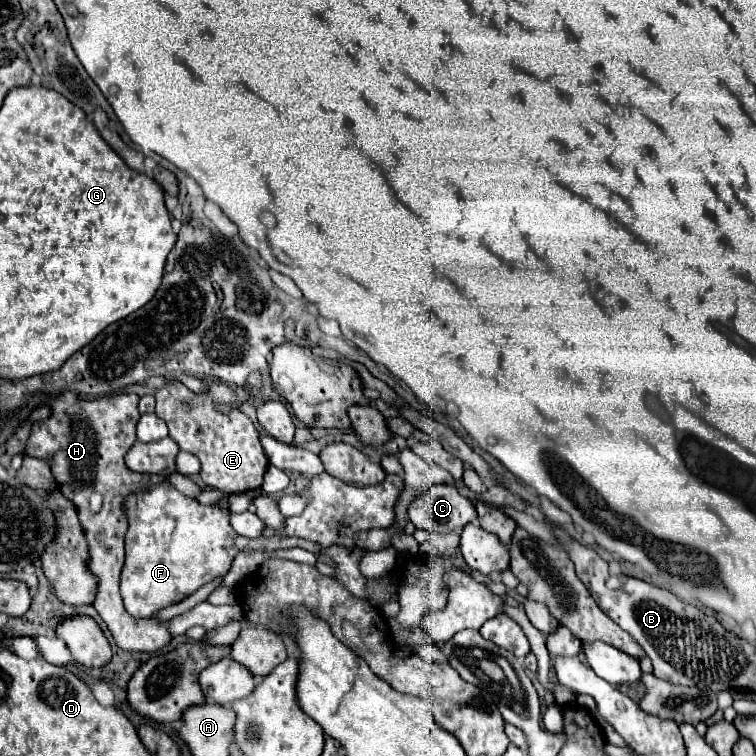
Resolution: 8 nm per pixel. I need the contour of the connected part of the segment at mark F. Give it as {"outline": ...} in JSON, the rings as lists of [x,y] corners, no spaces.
{"outline":[[[169,481],[139,495],[129,495],[125,513],[129,517],[129,531],[125,535],[121,597],[127,613],[133,617],[151,617],[159,609],[195,593],[215,577],[227,575],[239,551],[305,547],[303,539],[243,539],[227,521],[227,511],[185,497]]]}

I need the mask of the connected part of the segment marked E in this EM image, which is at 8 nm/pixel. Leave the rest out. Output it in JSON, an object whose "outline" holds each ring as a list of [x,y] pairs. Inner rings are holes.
{"outline":[[[211,381],[207,395],[191,393],[183,383],[169,383],[155,393],[157,407],[155,413],[169,427],[169,437],[185,451],[193,453],[201,461],[201,479],[207,487],[223,491],[223,493],[245,493],[259,489],[263,483],[263,473],[269,465],[265,461],[265,451],[259,443],[259,433],[253,427],[251,419],[243,415],[239,409],[223,415],[213,407],[215,403],[237,403],[235,391],[231,391],[225,383]]]}

